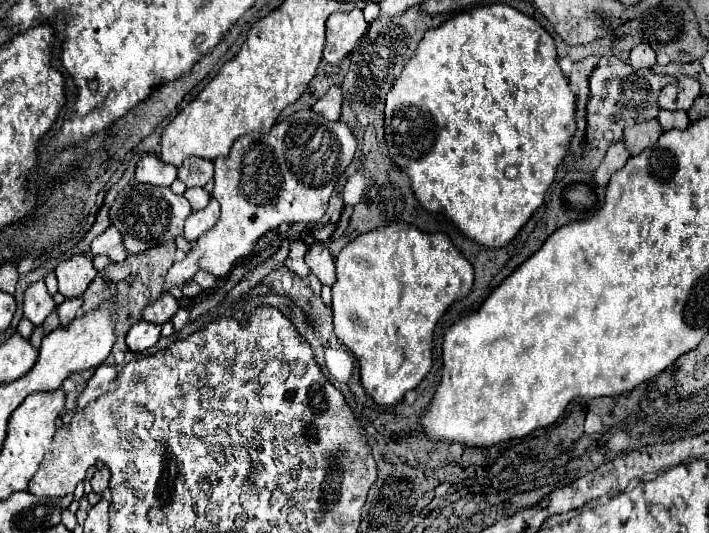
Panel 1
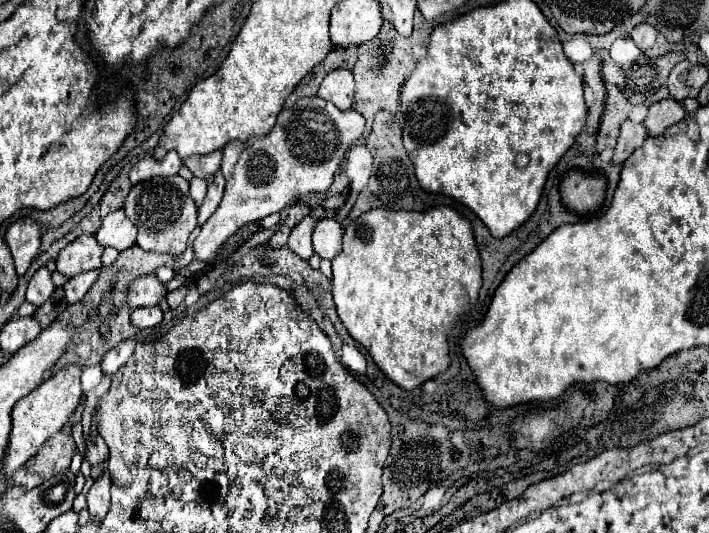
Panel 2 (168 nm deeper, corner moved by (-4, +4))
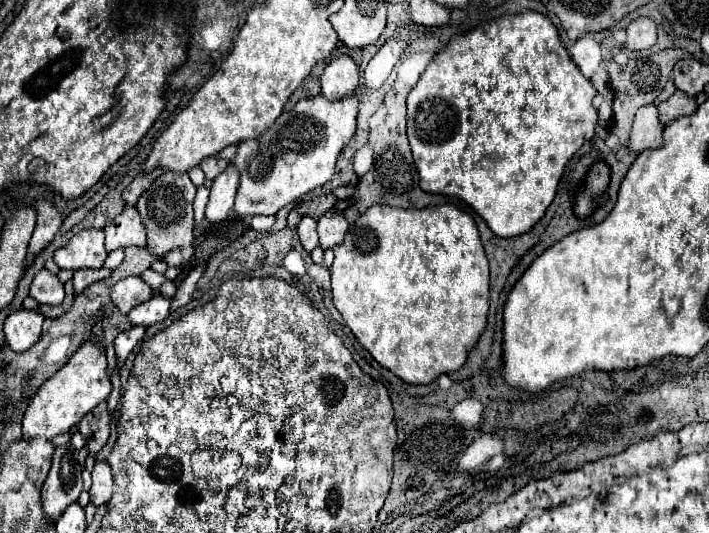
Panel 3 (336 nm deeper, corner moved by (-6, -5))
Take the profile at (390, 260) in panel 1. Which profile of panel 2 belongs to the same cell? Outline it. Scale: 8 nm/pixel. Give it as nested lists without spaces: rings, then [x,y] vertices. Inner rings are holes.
[[[434,206],[424,212],[368,210],[348,224],[342,252],[332,260],[332,296],[342,324],[368,350],[378,368],[404,390],[414,390],[448,370],[448,334],[460,316],[476,306],[480,286],[480,252],[472,224],[450,206]]]

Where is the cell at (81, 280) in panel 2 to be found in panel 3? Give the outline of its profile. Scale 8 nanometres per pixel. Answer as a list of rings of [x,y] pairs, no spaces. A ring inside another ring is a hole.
[[[78,269],[72,277],[72,283],[74,283],[74,293],[82,293],[88,285],[100,281],[100,279],[106,279],[110,275],[108,269]]]

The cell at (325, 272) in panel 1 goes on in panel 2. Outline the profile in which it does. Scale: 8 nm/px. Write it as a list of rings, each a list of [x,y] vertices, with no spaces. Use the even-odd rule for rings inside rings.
[[[336,218],[318,220],[312,234],[312,244],[320,258],[332,260],[336,254],[340,254],[342,248],[342,224]]]

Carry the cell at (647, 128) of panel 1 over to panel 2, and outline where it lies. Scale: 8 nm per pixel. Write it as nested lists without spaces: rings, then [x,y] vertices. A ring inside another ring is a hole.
[[[666,98],[648,108],[648,116],[646,116],[644,124],[646,124],[650,136],[660,136],[666,128],[680,122],[684,116],[686,116],[686,110],[684,110],[682,102],[678,102],[674,98]]]

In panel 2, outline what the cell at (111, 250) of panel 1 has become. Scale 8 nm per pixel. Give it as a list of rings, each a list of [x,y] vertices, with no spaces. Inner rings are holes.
[[[124,210],[110,212],[100,230],[96,232],[96,240],[100,246],[112,246],[116,250],[126,250],[136,244],[136,226],[126,218]]]

